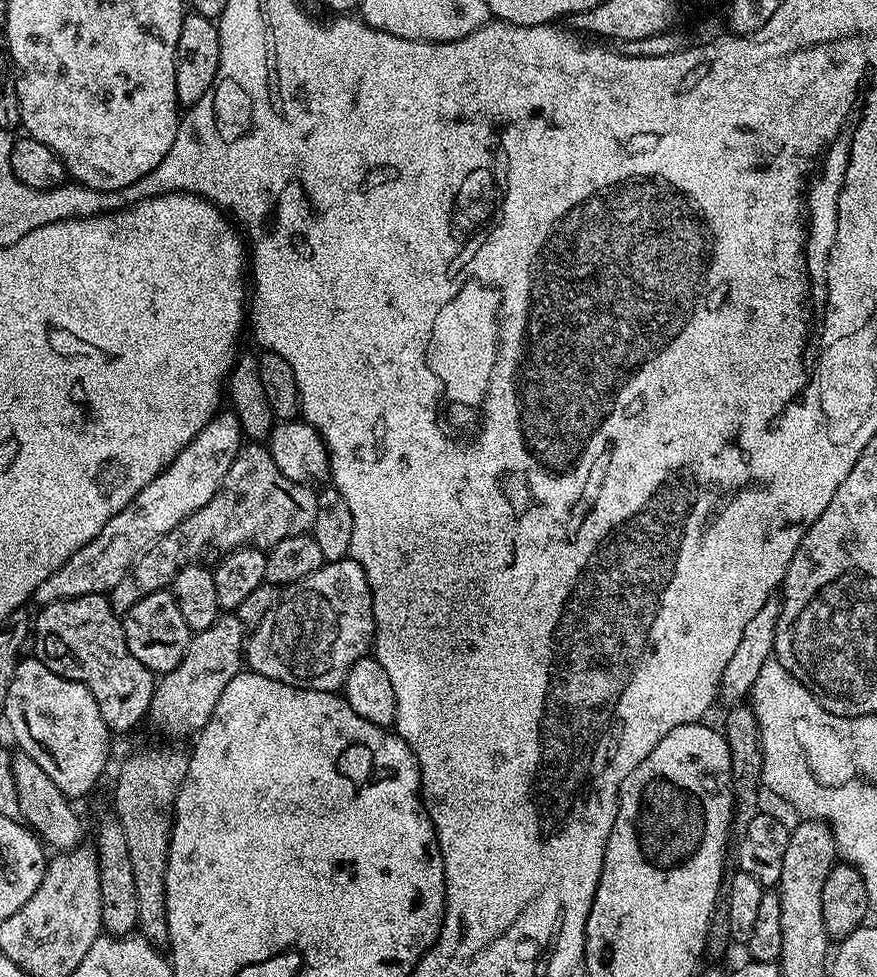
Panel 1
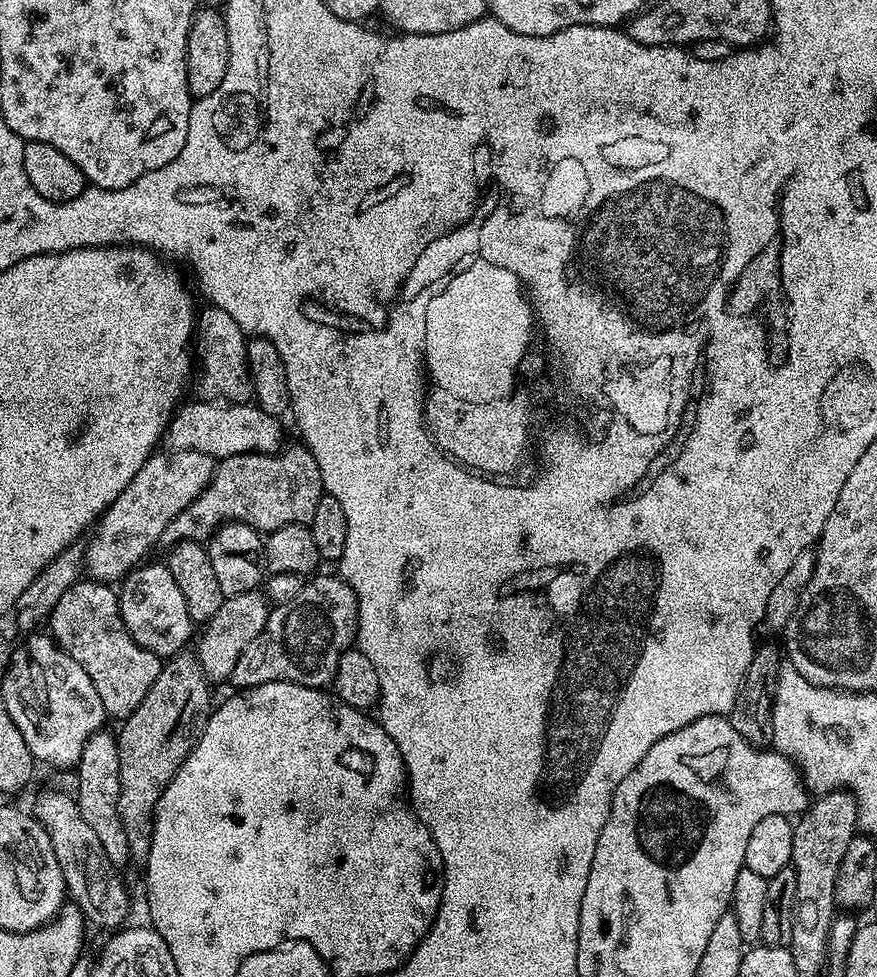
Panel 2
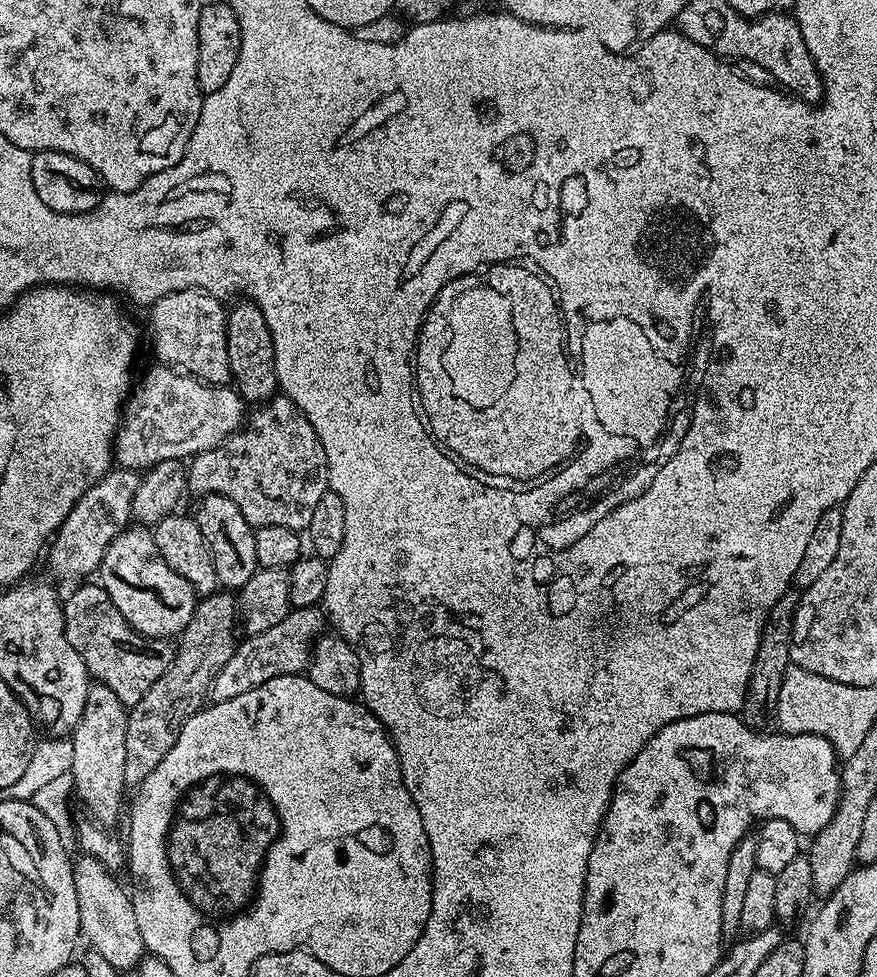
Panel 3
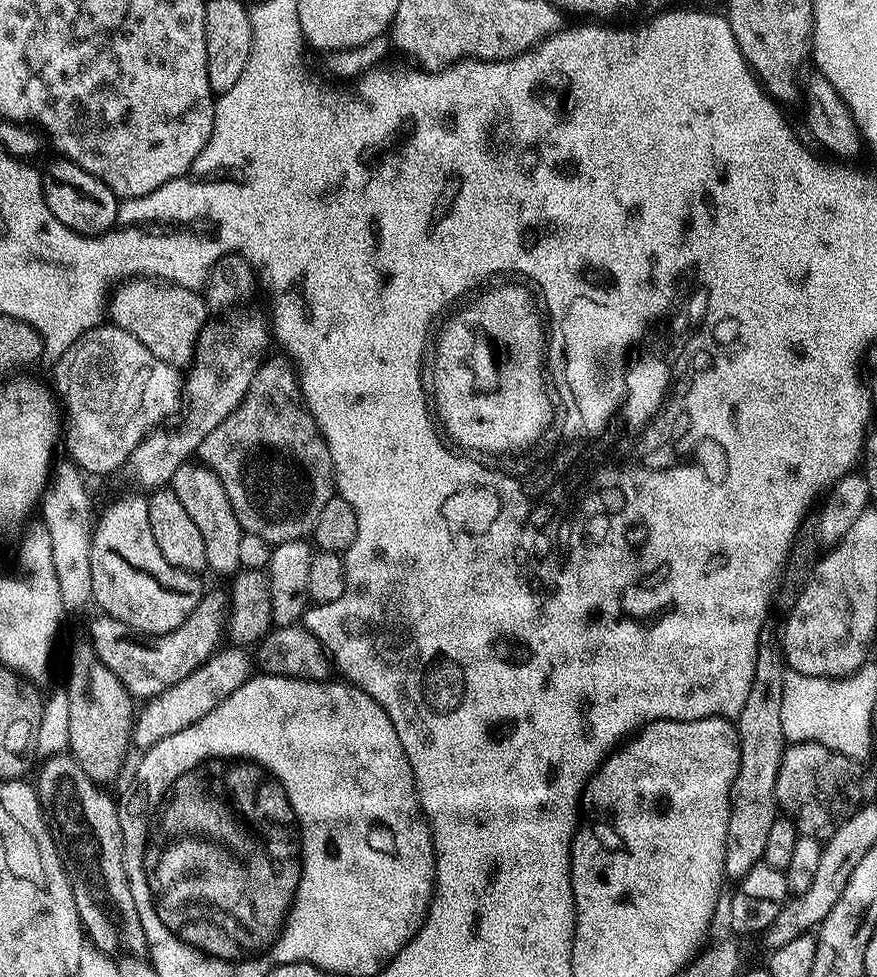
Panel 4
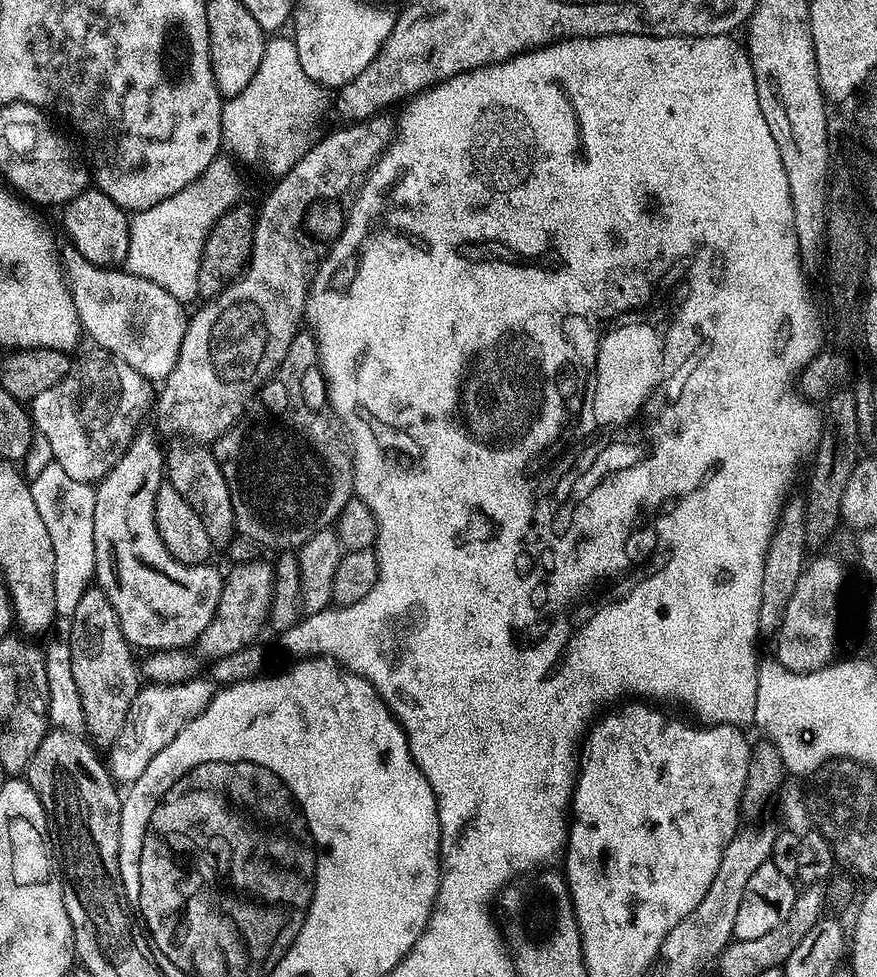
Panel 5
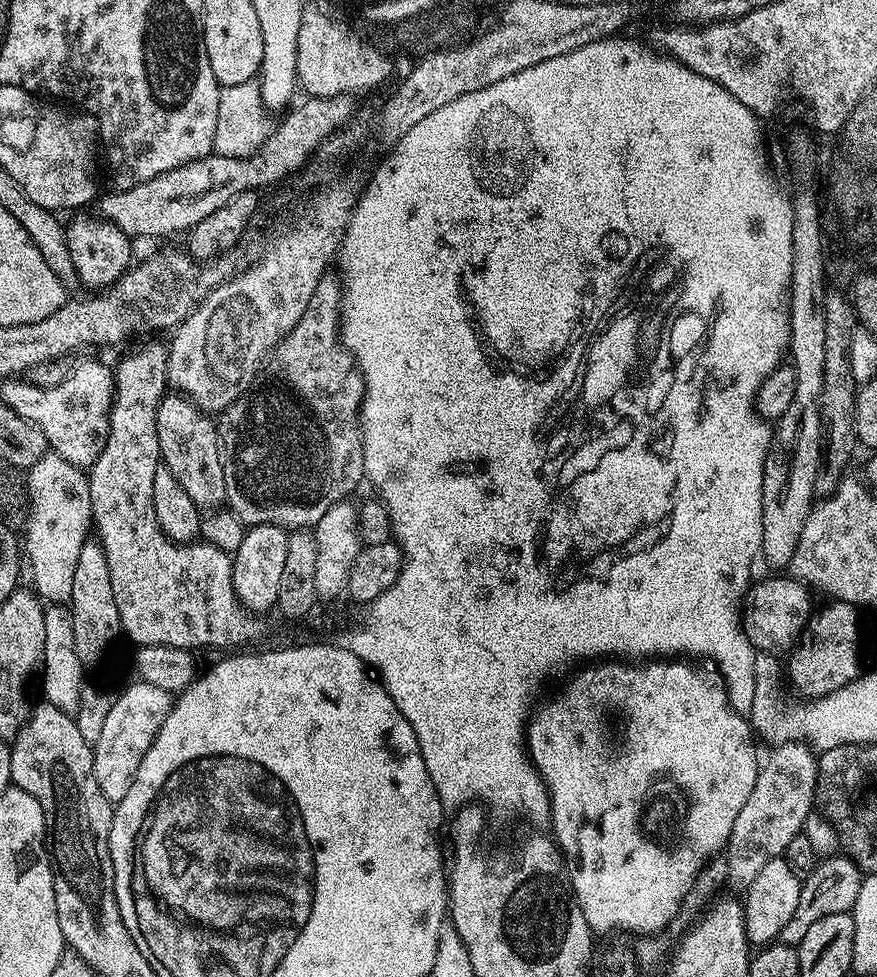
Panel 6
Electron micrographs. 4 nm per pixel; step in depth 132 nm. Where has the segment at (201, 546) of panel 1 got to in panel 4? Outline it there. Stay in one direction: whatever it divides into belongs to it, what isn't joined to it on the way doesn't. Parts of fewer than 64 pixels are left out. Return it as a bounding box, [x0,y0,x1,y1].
[196,410,334,546]

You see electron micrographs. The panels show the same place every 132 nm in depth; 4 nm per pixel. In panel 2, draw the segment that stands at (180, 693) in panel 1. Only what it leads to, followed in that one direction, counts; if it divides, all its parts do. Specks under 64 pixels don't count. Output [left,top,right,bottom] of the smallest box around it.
[194,592,269,681]

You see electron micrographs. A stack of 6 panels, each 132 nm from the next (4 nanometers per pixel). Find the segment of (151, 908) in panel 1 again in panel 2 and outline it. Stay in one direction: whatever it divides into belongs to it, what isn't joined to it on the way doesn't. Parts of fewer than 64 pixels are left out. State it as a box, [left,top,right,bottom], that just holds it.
[116,651,213,861]

